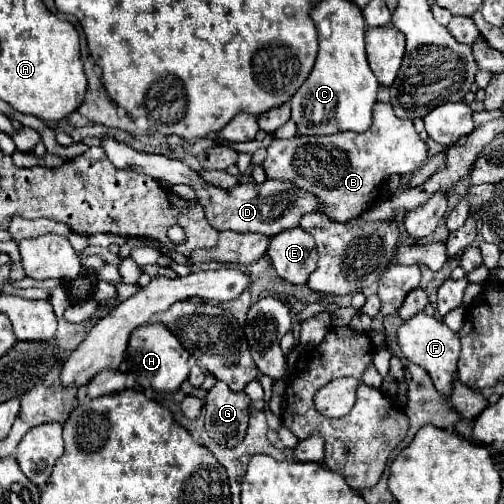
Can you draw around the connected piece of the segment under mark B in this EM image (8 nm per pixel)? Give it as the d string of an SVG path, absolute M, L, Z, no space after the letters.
M376 103L372 111L372 125L364 133L342 131L334 135L296 135L292 139L274 139L268 147L268 155L264 161L264 171L268 179L288 179L298 187L318 195L322 203L326 203L326 215L334 221L350 221L362 215L378 197L382 183L398 173L414 173L420 165L428 161L428 145L420 139L410 119L398 119L390 103Z

